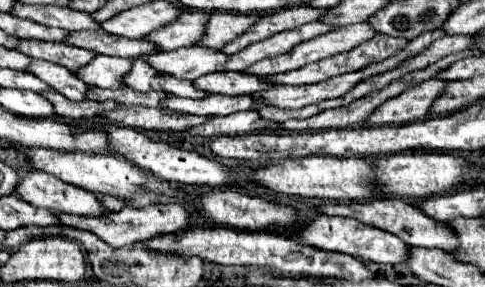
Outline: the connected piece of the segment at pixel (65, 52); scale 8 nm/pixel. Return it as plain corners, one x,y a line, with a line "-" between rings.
20,41
18,51
28,53
28,57
32,59
44,59
44,61
64,65
70,71
88,65
88,61
96,57
96,53
88,49
80,49
68,43
46,43
46,41

